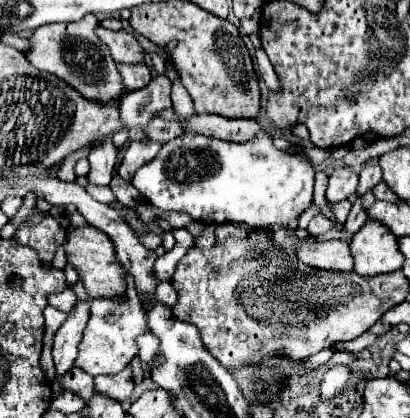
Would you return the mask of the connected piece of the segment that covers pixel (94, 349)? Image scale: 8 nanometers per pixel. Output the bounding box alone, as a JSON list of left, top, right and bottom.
[75,277,147,375]

